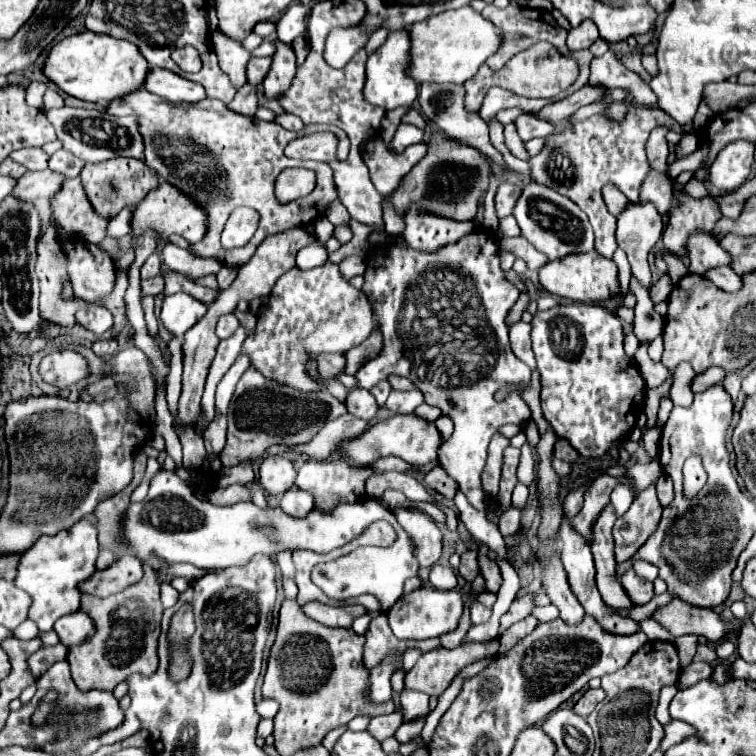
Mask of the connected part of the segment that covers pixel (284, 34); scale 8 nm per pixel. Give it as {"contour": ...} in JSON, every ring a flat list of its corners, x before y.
{"contour":[[293,2,291,8,287,8,287,12,283,12,283,16,275,24,279,40,291,44,293,38,303,34,307,28,307,16,309,16,309,8,305,4]]}

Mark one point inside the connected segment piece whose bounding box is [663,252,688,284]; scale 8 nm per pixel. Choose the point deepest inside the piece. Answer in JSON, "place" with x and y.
{"place":[677,270]}

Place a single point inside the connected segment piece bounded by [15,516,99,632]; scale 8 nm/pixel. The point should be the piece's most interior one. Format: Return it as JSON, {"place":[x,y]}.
{"place":[52,568]}

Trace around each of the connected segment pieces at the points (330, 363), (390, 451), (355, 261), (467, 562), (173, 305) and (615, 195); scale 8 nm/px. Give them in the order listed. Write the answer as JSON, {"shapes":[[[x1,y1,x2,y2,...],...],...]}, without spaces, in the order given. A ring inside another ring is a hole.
{"shapes":[[[323,354,319,356,319,374,327,380,337,380,339,374,345,372,345,356,343,354]],[[409,414,409,416,393,416,383,422,373,424,363,434,341,442,337,452,339,452,339,456,349,458,353,464,371,464,371,462,379,460,381,456,399,456,405,462,409,462,411,466,417,466,417,464,427,464,427,462,435,460,439,444,441,444,441,436,439,436,435,424]],[[347,256,339,264,339,270,341,270,343,276,347,276,347,280,351,280,353,276,363,274,363,270,365,270,365,259,359,256]],[[467,550,465,554,461,554,459,574,469,582,475,580,475,576,479,574,479,564,477,564,477,552,475,550]],[[179,292,173,296,165,296,159,318,171,334,183,336,205,312,207,312,207,306,203,302,195,300,189,294]],[[607,184,607,186,603,188,603,200,605,200,605,204,607,204,607,208,609,208,609,212,611,212,613,216,617,216,617,214,625,208,625,204,629,203,626,196,617,190,613,184]]]}

